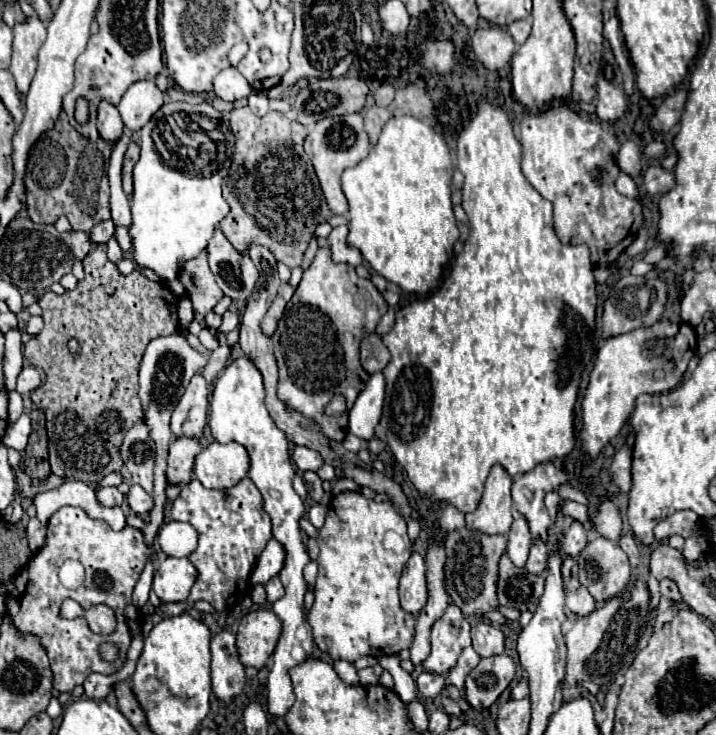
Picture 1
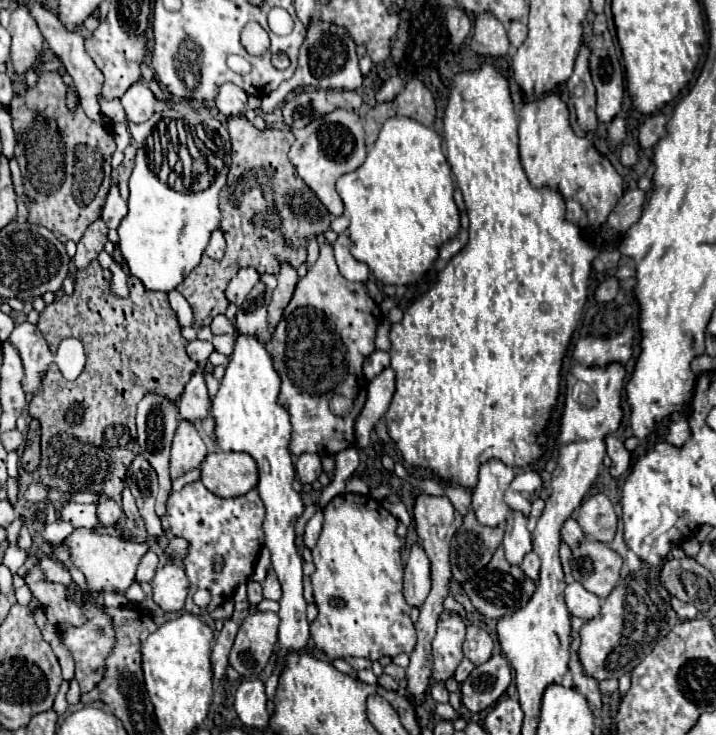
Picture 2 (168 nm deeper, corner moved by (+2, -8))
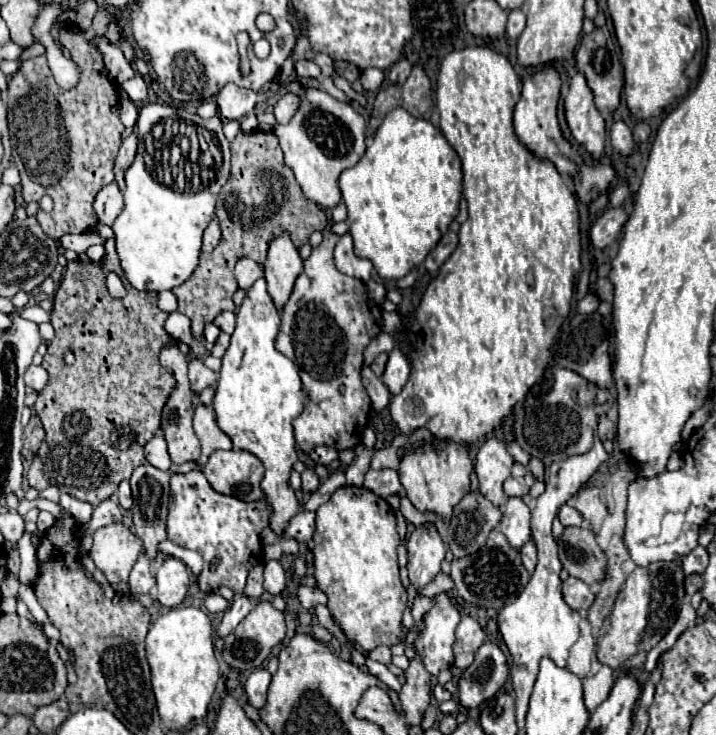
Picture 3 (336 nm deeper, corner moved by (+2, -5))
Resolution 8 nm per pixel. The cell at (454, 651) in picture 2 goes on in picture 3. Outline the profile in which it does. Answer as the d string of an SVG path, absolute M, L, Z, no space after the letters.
M449 594L433 596L435 606L425 612L423 628L413 640L415 654L421 658L425 670L433 676L453 664L455 628L461 622L461 614L453 608Z

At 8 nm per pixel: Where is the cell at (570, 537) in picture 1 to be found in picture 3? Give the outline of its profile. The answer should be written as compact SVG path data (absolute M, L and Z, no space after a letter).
M563 504L559 508L559 520L563 526L581 526L581 514L571 506L571 504Z

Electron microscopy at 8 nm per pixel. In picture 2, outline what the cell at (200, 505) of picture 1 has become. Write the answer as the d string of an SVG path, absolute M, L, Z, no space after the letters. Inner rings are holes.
M201 481L185 485L181 491L171 493L167 501L167 519L169 519L169 529L173 535L185 537L191 547L189 555L185 557L185 573L191 581L189 585L189 595L185 603L185 611L199 615L201 609L191 601L193 593L197 589L209 589L211 591L211 603L207 605L207 613L215 611L219 605L229 601L235 593L235 589L241 583L247 583L259 551L263 547L263 519L265 519L265 507L255 489L241 497L233 499L223 499L213 495L203 487ZM215 557L223 557L223 567L215 571Z

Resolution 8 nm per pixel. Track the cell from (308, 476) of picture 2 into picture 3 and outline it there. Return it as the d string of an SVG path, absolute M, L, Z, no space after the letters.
M307 468L305 472L303 472L303 486L301 486L301 490L303 492L315 492L317 488L319 488L319 478L317 478L317 474L311 470L311 468Z

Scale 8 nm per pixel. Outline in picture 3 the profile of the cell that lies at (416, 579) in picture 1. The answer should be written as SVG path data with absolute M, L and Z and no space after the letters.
M433 524L417 526L405 542L409 552L409 580L419 590L429 584L437 574L445 558L447 544Z

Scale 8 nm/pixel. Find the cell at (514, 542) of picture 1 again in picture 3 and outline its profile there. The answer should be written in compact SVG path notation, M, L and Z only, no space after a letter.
M509 498L507 510L499 522L499 530L505 534L505 538L513 548L521 548L527 540L531 540L529 520L531 514L527 504L521 498Z

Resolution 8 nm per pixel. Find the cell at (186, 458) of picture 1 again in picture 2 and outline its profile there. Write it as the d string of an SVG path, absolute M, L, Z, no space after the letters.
M179 421L171 445L171 479L197 469L207 455L207 447L189 421Z

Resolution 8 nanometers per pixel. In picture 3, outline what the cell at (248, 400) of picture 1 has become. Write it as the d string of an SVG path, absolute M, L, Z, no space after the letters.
M259 278L249 290L237 312L237 328L231 336L231 344L223 356L223 368L219 372L217 390L213 398L213 410L217 426L231 438L235 448L255 454L265 466L265 478L261 488L273 508L271 528L283 536L287 522L305 506L297 502L295 490L289 486L289 474L297 462L295 438L291 422L307 406L307 392L295 364L275 350L275 338L279 334L281 316L271 296L267 294L265 278Z

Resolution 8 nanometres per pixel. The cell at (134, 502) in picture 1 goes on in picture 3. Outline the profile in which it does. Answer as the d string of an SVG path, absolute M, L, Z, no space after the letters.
M121 482L117 488L117 496L119 496L119 504L129 510L131 508L131 490L129 490L129 482Z

